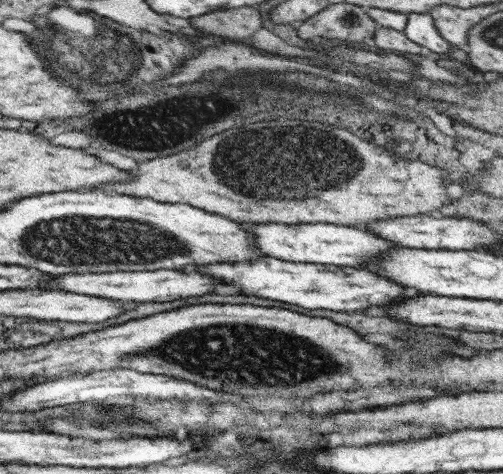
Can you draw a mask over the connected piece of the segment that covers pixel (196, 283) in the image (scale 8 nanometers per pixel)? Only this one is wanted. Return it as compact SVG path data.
M194 269L183 270L155 270L146 272L113 272L106 274L62 274L54 280L49 280L46 289L68 291L89 297L104 297L127 303L145 303L146 301L175 301L186 297L209 295L218 285L223 285L220 279L207 277L206 273L199 273Z

